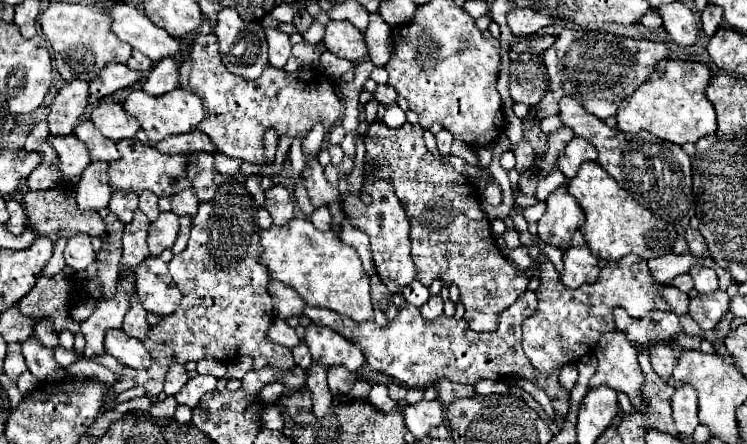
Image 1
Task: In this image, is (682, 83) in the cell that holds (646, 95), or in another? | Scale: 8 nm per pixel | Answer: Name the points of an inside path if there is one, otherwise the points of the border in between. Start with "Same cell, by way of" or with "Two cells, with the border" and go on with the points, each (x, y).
Same cell, by way of (664, 88)

